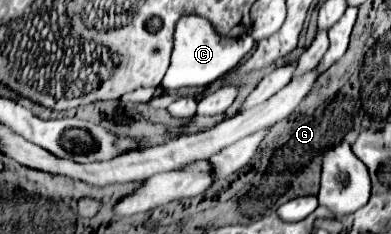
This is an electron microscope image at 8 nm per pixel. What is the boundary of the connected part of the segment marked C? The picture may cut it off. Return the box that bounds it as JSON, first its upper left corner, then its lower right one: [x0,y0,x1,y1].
[162,16,253,90]

